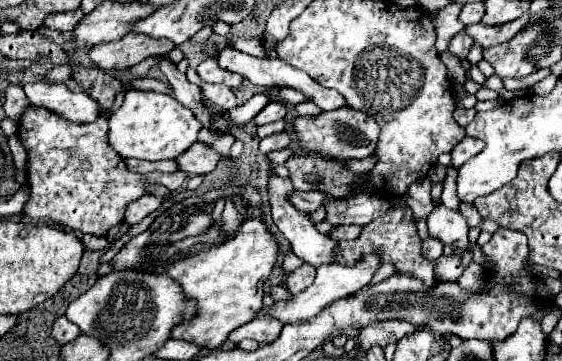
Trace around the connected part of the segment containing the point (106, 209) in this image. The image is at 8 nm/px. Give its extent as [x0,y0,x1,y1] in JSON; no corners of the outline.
[19,105,189,237]

